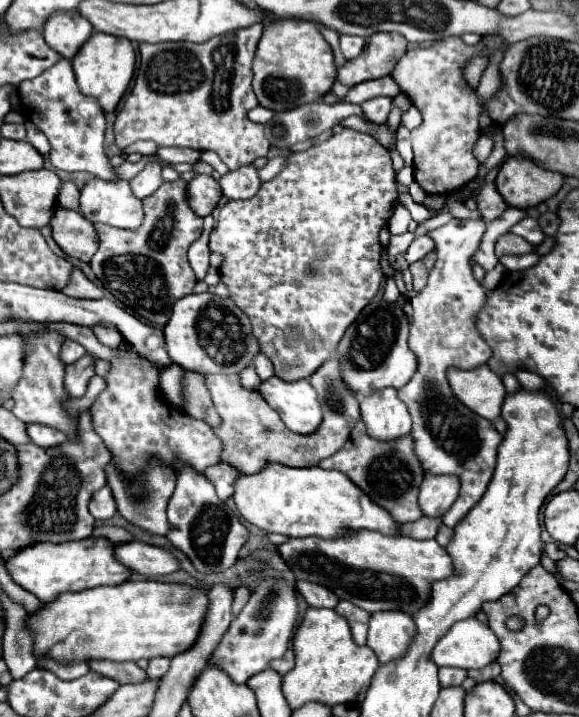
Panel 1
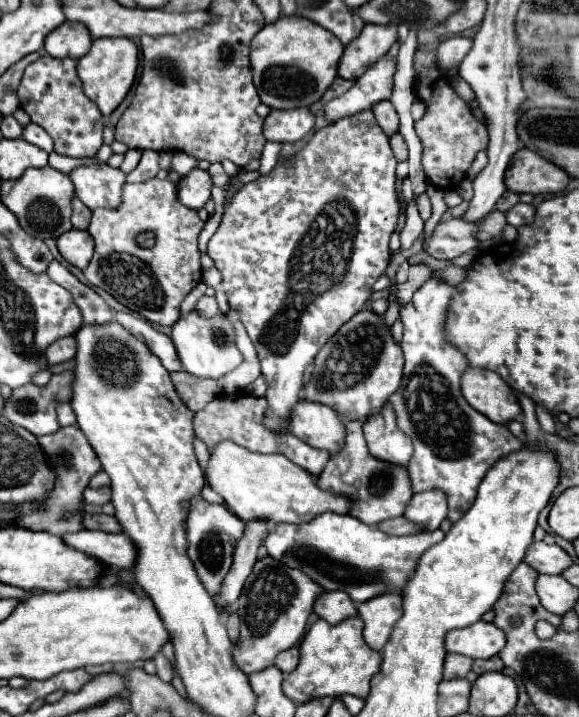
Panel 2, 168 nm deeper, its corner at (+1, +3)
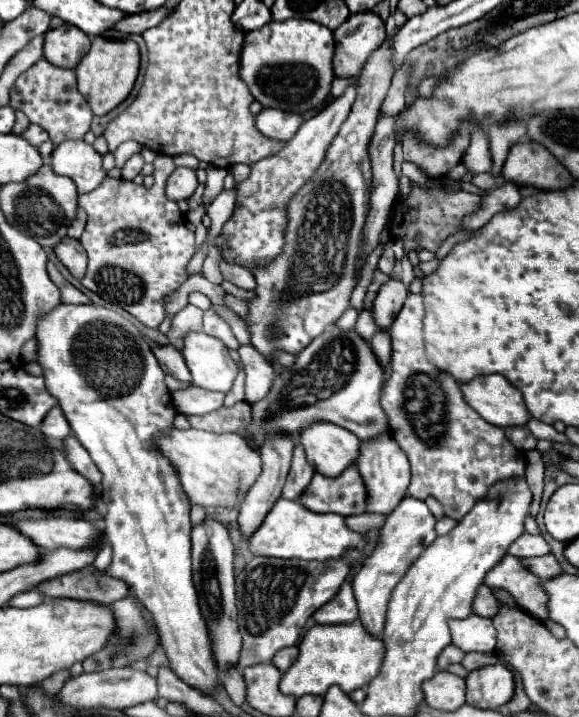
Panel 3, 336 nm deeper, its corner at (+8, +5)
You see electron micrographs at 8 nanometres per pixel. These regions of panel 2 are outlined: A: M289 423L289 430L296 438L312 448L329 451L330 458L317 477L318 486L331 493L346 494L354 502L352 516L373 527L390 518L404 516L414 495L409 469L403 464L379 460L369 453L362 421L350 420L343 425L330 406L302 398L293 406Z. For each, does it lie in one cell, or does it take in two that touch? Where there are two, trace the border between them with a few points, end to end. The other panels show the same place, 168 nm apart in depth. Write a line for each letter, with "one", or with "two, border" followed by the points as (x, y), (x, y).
A: two, border (344, 424), (345, 435), (343, 445), (338, 451), (330, 455)

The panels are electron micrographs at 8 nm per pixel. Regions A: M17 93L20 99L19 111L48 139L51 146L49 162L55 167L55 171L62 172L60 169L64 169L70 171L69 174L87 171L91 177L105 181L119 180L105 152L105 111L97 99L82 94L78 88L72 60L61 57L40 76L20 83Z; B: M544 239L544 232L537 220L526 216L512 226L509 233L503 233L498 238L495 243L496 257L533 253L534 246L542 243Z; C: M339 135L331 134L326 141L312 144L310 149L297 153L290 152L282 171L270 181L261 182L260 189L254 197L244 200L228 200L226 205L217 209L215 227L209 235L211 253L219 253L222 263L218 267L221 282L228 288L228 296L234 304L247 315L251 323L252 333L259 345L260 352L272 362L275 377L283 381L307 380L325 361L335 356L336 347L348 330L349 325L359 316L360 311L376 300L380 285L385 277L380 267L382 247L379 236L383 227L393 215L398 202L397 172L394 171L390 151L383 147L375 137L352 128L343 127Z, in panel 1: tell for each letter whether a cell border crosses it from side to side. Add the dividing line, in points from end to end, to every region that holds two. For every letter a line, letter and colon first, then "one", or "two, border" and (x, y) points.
A: one
B: two, border (510, 232), (521, 236), (533, 247)
C: one

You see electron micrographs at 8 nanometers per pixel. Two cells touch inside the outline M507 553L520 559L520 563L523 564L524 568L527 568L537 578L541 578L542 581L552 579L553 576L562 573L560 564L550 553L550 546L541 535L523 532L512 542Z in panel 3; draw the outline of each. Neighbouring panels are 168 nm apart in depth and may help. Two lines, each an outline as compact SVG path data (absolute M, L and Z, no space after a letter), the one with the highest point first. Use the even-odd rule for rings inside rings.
M525 531L512 542L507 553L517 559L544 556L550 553L550 546L543 536L532 535Z
M552 553L544 554L544 556L536 556L531 558L522 558L520 563L524 568L536 575L537 578L541 578L542 581L546 579L552 579L553 576L558 576L562 573L560 564L552 555Z

